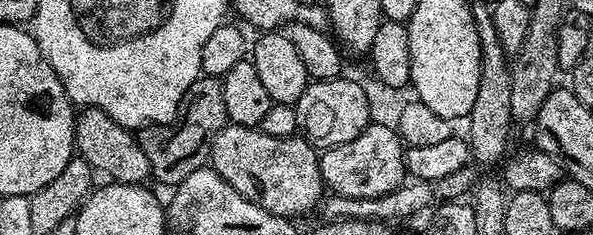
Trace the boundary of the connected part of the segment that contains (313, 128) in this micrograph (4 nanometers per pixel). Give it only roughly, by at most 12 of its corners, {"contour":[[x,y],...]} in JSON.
{"contour":[[345,77],[307,82],[292,104],[318,149],[370,126],[366,91]]}

